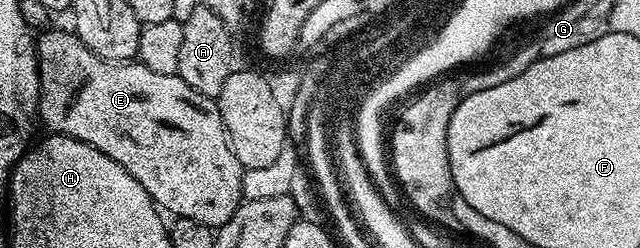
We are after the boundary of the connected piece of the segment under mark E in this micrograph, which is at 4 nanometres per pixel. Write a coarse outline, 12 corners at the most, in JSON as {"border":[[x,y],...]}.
{"border":[[74,32],[37,37],[38,120],[172,218],[244,200],[216,98]]}

